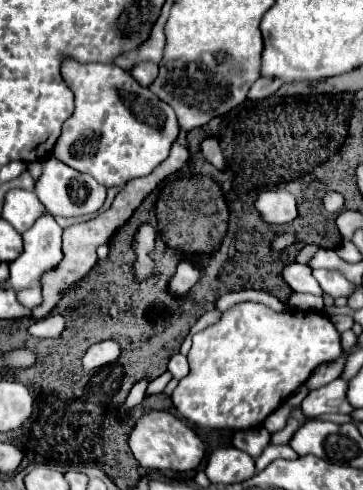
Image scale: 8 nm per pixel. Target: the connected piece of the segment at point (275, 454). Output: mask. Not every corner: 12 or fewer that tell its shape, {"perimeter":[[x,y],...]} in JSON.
{"perimeter":[[269,445],[257,469],[265,469],[275,459],[297,459],[289,445]]}

